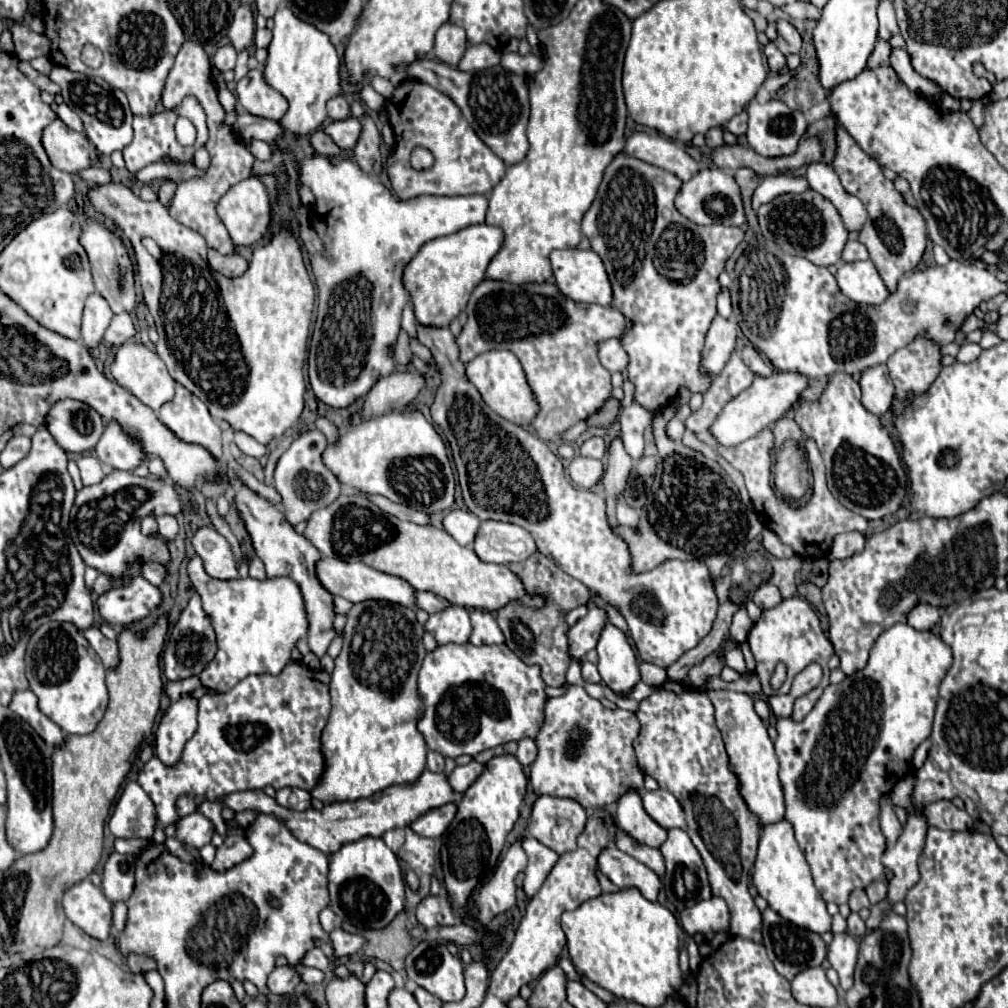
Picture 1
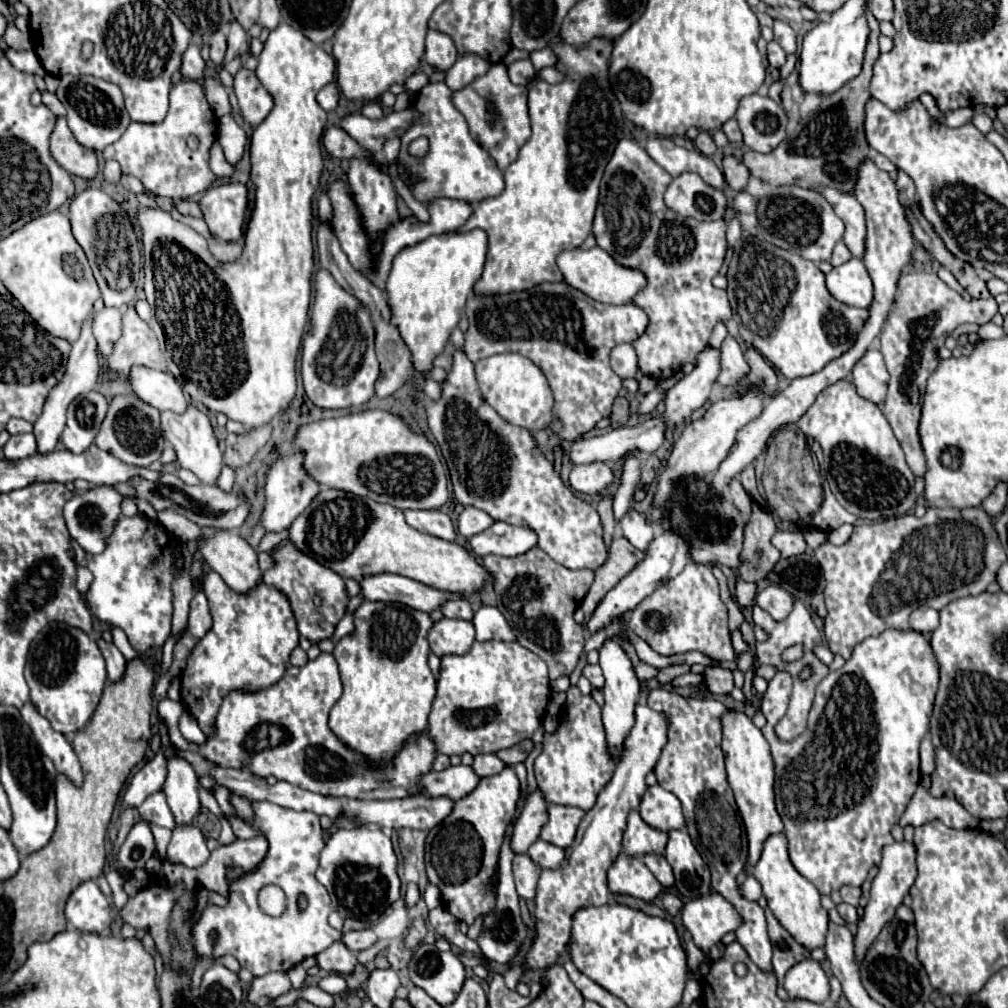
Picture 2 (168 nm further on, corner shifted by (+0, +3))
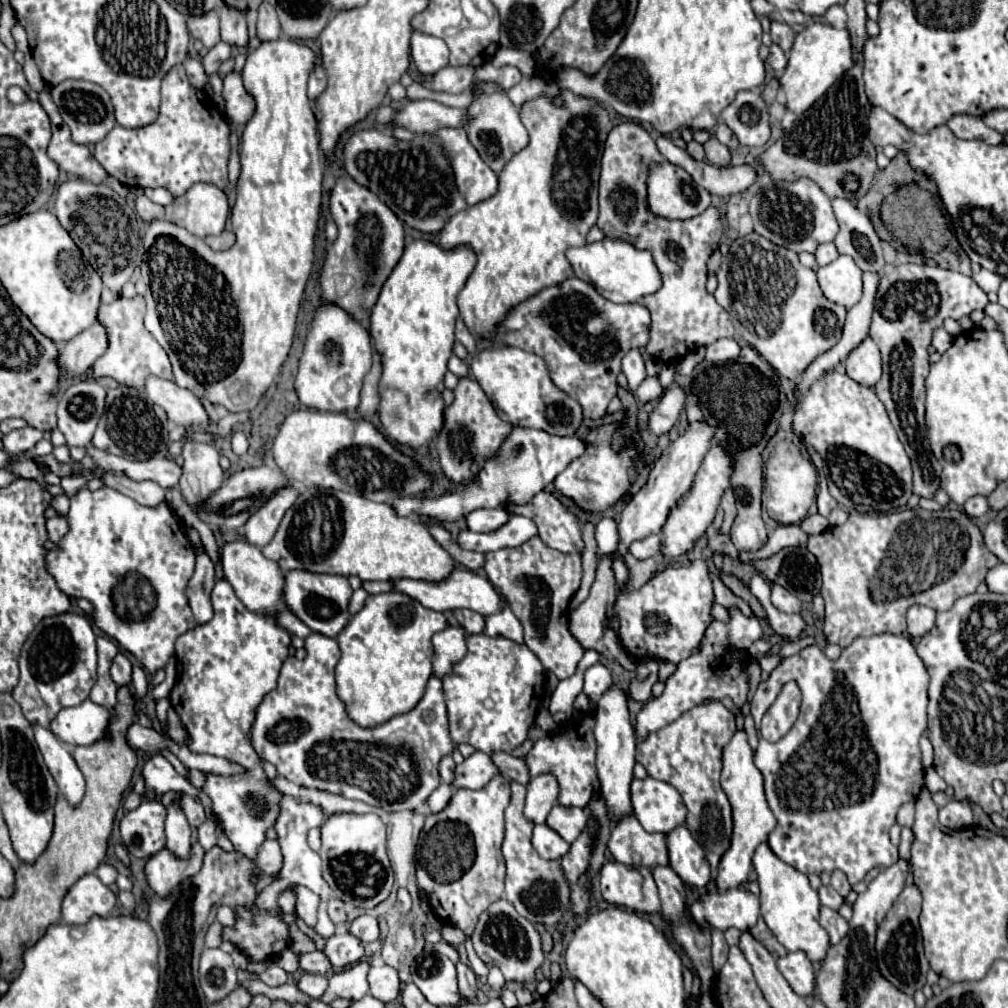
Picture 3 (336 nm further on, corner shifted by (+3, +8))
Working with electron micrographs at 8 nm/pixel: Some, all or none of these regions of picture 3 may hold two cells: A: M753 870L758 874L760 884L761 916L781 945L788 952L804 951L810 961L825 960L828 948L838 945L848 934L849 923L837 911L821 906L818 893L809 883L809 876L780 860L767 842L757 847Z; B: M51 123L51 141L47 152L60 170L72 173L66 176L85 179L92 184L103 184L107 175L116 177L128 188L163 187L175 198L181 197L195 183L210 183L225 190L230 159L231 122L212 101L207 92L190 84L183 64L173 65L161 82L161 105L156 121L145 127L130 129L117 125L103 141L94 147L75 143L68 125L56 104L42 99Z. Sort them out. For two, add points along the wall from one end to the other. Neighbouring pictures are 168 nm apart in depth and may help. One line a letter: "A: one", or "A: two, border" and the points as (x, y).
A: two, border (821, 906), (818, 911), (818, 922), (825, 930), (830, 946)
B: two, border (92, 147), (92, 155), (107, 174)

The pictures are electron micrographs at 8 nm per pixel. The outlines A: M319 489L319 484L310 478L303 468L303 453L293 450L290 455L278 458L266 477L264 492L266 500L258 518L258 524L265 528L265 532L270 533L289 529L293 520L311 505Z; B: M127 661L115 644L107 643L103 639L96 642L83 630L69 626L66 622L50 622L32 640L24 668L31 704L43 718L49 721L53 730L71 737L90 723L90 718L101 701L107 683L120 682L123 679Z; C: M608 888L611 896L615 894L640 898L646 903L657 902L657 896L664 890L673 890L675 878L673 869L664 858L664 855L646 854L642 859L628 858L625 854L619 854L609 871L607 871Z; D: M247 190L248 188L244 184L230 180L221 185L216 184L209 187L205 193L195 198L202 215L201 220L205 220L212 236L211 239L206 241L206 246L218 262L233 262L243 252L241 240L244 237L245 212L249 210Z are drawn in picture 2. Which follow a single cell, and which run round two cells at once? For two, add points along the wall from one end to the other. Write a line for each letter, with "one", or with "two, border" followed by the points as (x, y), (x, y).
A: one
B: two, border (98, 641), (97, 644), (105, 663), (107, 682)
C: two, border (642, 859), (644, 865), (664, 889)
D: two, border (212, 238), (226, 241), (240, 241)

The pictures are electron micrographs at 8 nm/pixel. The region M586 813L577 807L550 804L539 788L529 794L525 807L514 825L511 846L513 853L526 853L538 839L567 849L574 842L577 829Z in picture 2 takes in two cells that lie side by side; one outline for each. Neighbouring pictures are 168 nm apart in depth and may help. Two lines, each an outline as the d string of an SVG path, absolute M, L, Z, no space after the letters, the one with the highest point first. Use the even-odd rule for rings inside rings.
M539 788L529 794L521 816L514 825L511 839L513 853L526 853L540 839L541 830L548 822L549 805Z
M550 804L548 822L541 830L540 839L567 849L574 842L577 829L585 814L577 807Z

